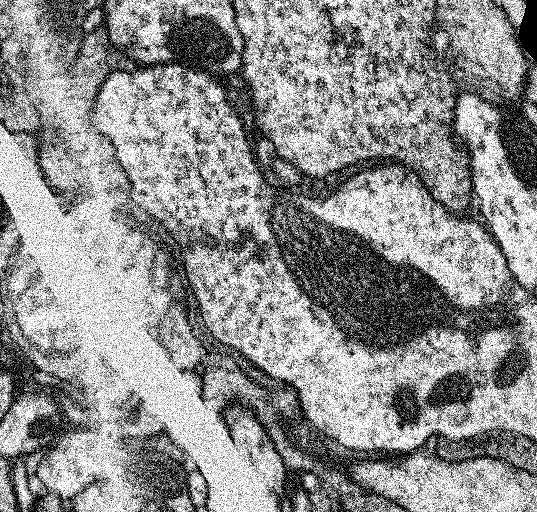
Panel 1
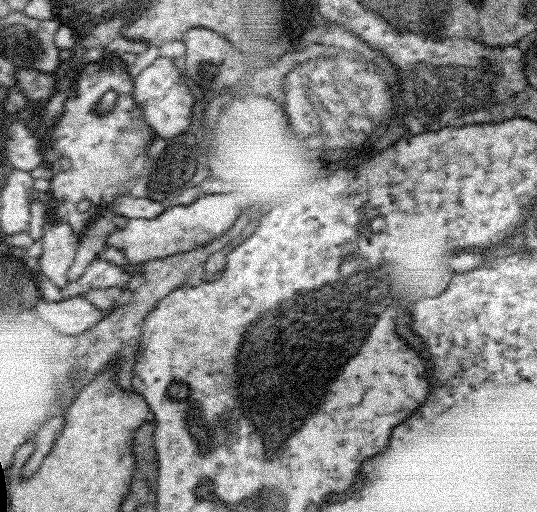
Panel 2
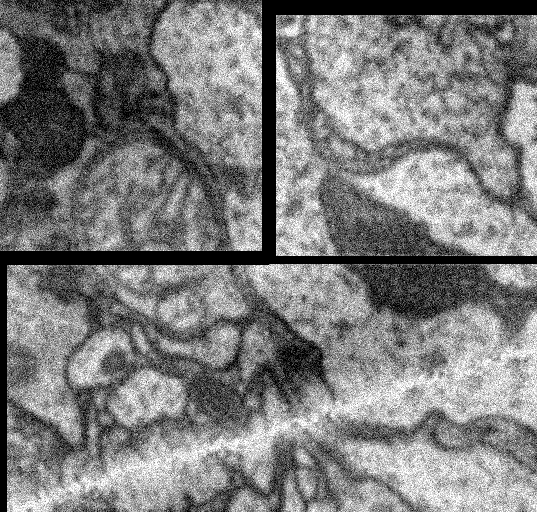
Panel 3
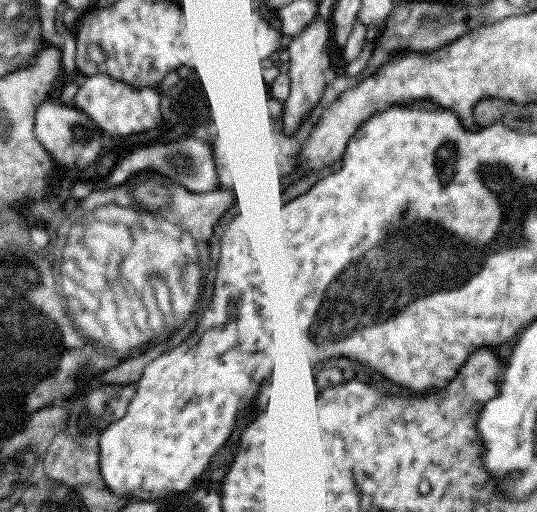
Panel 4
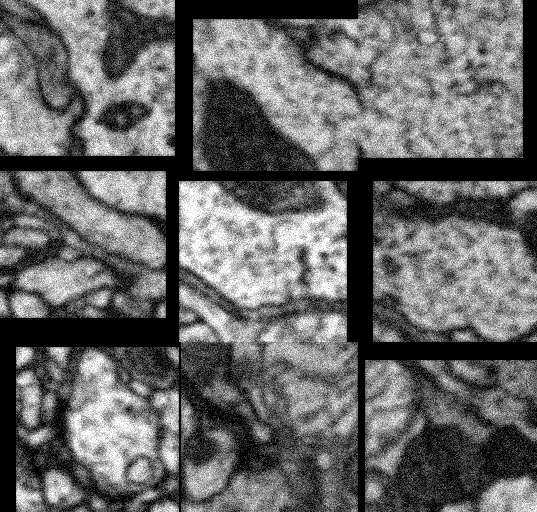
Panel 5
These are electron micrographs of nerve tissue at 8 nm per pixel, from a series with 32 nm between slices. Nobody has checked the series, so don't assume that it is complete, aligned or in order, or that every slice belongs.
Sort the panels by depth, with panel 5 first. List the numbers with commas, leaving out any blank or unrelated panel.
5, 4, 3, 1, 2

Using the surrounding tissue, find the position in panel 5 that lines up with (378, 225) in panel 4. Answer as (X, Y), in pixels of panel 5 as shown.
(199, 191)

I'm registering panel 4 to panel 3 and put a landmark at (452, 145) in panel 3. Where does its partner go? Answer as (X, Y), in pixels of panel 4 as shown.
(437, 394)

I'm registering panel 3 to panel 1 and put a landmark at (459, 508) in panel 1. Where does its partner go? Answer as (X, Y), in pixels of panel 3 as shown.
(452, 492)

